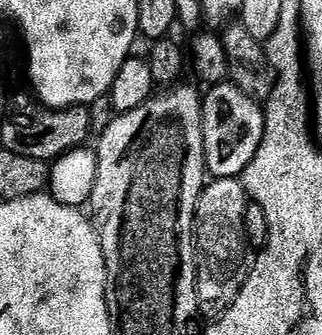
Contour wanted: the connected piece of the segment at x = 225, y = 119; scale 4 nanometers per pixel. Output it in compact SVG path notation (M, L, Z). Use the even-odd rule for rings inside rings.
M228 80L209 90L212 91L203 95L201 103L205 169L213 179L239 177L261 146L265 132L264 106Z

